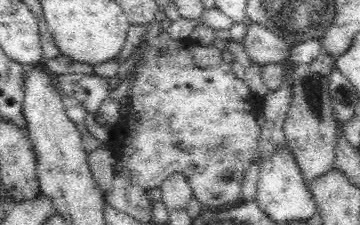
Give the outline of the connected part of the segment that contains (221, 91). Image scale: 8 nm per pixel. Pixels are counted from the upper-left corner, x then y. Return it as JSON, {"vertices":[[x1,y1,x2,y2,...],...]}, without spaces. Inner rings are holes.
{"vertices":[[160,19,148,24,144,39,147,39,148,47,136,64,137,80,128,95,131,109,111,131,109,146,117,159,115,170,127,171,135,185,148,189,161,187,169,175,183,173,203,207,219,209,234,205,241,200,245,173,255,158,261,139,258,117,250,103,252,92,244,80,232,72,230,64,222,60,219,47,214,44,206,47,184,45,181,40,174,41,167,36,167,30,161,29],[176,143,183,143,185,150,176,149]]}

